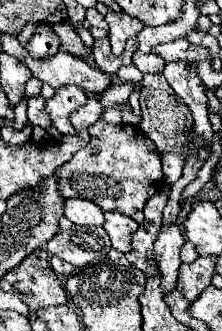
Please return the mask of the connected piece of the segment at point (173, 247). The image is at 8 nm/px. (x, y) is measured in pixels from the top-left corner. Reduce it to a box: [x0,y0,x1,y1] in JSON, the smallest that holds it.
[154,222,184,292]

